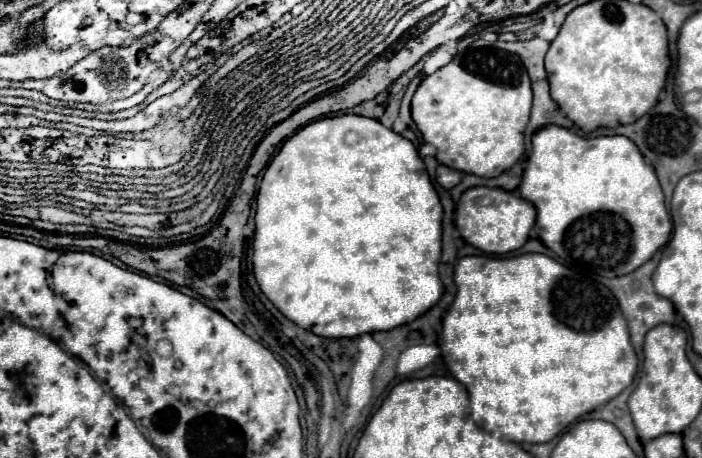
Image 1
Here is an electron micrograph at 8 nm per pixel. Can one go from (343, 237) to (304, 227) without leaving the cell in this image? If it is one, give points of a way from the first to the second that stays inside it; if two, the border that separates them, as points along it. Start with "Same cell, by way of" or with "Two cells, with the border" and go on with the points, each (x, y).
Same cell, by way of (326, 229)

